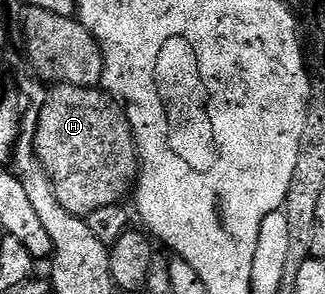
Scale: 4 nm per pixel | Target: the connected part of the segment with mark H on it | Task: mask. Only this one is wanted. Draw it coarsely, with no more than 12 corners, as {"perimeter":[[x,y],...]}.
{"perimeter":[[98,87],[49,88],[36,153],[73,215],[135,190],[138,146]]}

